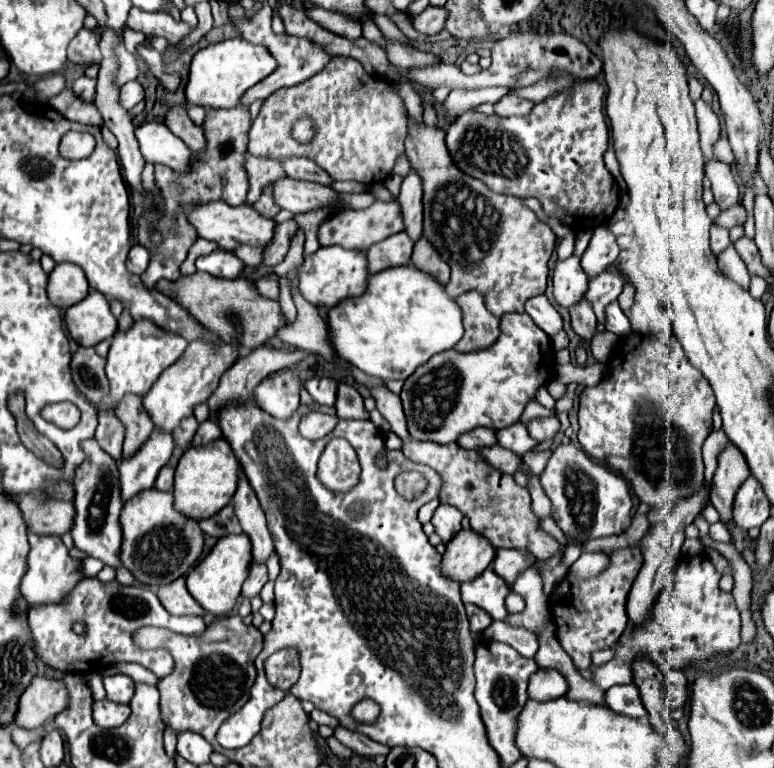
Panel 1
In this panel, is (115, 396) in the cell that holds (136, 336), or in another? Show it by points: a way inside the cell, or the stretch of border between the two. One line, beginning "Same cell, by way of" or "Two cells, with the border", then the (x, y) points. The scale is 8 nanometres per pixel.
Same cell, by way of (123, 366)

